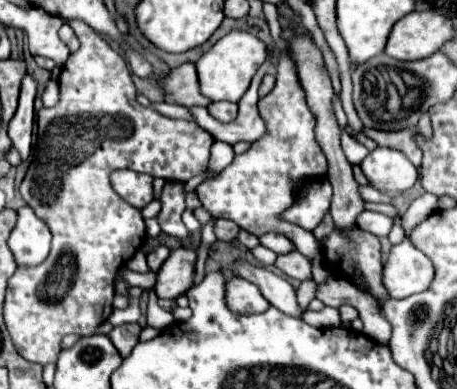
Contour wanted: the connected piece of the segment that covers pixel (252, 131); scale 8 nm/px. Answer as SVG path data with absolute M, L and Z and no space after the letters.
M268 52L267 60L260 66L259 70L253 77L249 90L245 92L245 96L239 102L239 116L235 118L235 122L215 122L215 118L211 118L211 114L207 114L207 108L203 106L191 106L189 112L195 120L197 126L201 126L203 130L207 130L215 140L223 140L227 144L235 144L241 140L247 142L255 142L265 134L265 124L259 116L257 107L259 95L258 89L266 69L272 63L272 54Z

